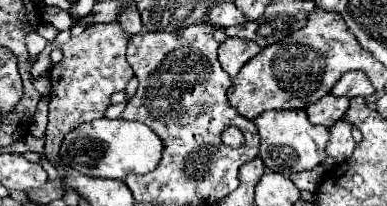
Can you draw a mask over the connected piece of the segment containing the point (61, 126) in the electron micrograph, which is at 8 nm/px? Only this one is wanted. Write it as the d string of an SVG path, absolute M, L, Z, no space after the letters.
M119 21L89 25L79 37L71 37L61 45L63 59L51 69L51 101L49 101L49 125L45 135L45 153L51 163L63 165L59 157L59 147L63 137L85 121L103 117L110 106L111 93L127 87L133 71L127 63L125 51L129 43L129 33L123 31Z

